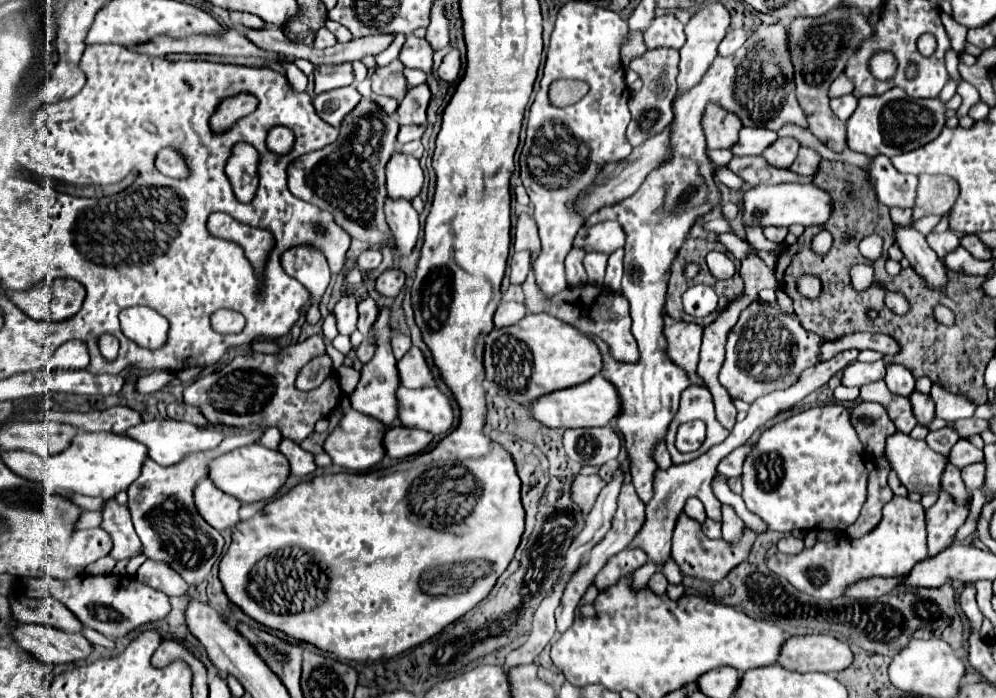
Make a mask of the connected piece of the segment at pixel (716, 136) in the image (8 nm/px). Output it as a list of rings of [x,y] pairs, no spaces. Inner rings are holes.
[[[709,104],[703,112],[703,132],[707,138],[707,148],[733,148],[739,130],[743,128],[741,118],[733,112],[725,112],[719,104]]]

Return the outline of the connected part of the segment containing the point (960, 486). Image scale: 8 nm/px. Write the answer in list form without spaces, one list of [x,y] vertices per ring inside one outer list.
[[[947,464],[943,476],[941,476],[941,488],[945,492],[949,492],[953,496],[953,500],[957,500],[957,504],[971,504],[971,496],[969,490],[965,488],[963,480],[961,480],[961,472],[957,466]]]

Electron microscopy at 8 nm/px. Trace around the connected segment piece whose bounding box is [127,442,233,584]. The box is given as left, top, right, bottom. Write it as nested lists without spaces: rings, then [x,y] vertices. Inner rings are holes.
[[[223,442],[215,450],[189,454],[185,456],[185,460],[173,466],[159,466],[153,460],[145,460],[141,476],[127,490],[127,506],[133,518],[135,532],[143,544],[143,554],[151,560],[161,560],[175,568],[187,584],[201,584],[223,552],[221,534],[199,516],[193,504],[193,488],[201,478],[205,478],[209,460],[223,452],[229,452],[231,448],[233,446],[229,446],[229,442]]]

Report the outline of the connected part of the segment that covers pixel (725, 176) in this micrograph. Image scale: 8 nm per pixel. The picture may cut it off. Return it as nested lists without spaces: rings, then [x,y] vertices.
[[[715,166],[715,174],[717,174],[717,180],[719,182],[723,182],[725,186],[729,186],[733,190],[739,190],[739,188],[745,186],[743,180],[739,180],[727,166]]]

